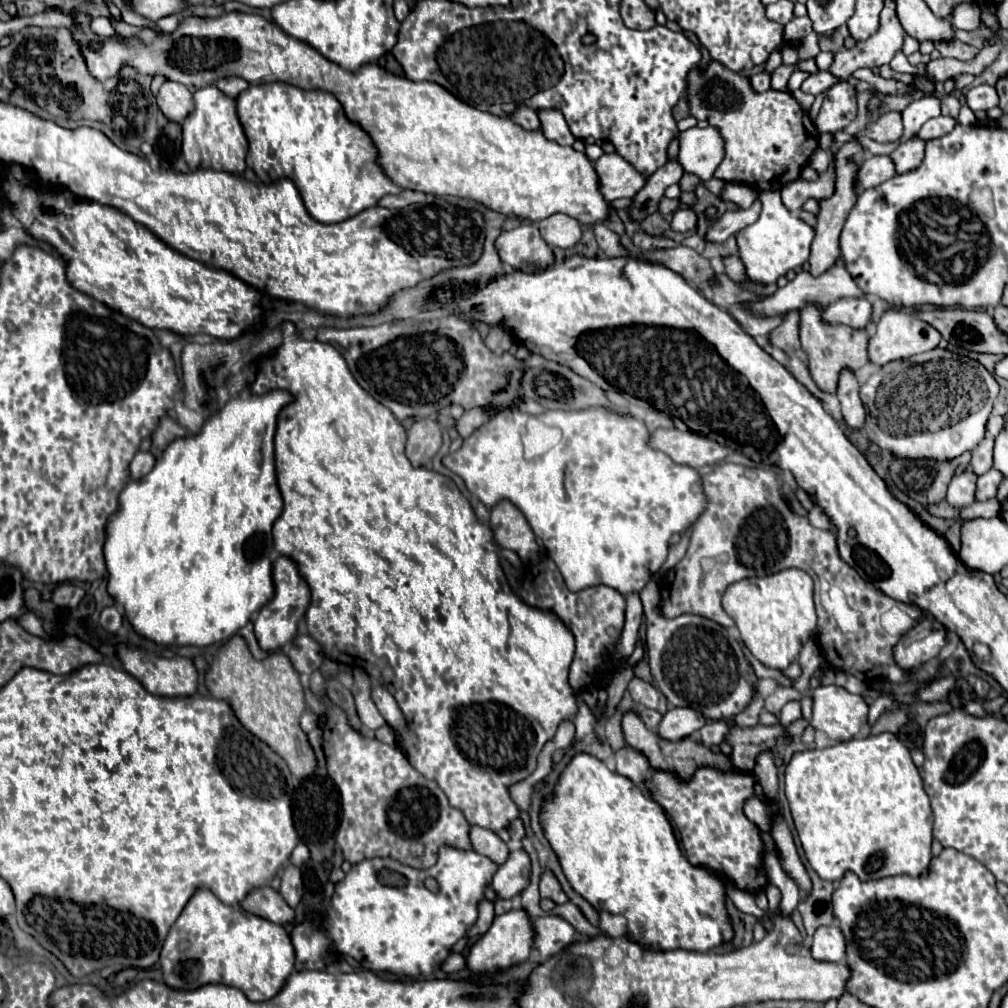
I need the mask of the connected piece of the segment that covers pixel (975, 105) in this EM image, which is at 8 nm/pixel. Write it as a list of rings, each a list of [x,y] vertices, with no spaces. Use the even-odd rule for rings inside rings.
[[[976,86],[976,88],[968,88],[966,92],[966,104],[970,106],[970,110],[990,110],[994,106],[998,106],[998,94],[994,86]]]

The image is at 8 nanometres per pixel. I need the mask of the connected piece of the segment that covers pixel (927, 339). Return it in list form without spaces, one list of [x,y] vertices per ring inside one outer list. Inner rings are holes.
[[[886,310],[876,326],[874,336],[868,342],[868,358],[872,364],[884,366],[892,360],[902,360],[902,358],[910,358],[910,356],[920,354],[920,352],[934,350],[938,346],[938,342],[940,342],[940,332],[936,328],[928,326],[926,322],[918,320],[912,314],[898,312],[898,310]]]

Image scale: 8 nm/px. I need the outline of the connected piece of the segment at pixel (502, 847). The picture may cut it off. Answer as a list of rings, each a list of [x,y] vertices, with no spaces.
[[[472,826],[470,828],[470,840],[472,840],[472,850],[490,858],[494,864],[504,864],[510,856],[510,850],[506,842],[500,840],[500,836],[488,828],[482,826]]]

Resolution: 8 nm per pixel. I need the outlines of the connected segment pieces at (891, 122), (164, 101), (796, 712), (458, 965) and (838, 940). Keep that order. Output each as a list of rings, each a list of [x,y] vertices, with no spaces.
[[[886,112],[876,122],[870,122],[864,128],[864,136],[886,144],[886,142],[898,142],[902,138],[902,116],[900,112]]]
[[[164,82],[160,86],[156,100],[162,114],[174,122],[182,122],[192,112],[192,106],[194,106],[192,92],[178,82]]]
[[[788,702],[780,712],[780,724],[788,726],[800,718],[800,702]]]
[[[450,954],[450,956],[444,960],[444,964],[442,964],[440,968],[442,968],[446,974],[452,974],[452,972],[462,970],[464,964],[466,964],[466,960],[464,960],[462,954]]]
[[[820,926],[812,936],[812,958],[818,962],[842,962],[844,960],[844,936],[838,926]]]

